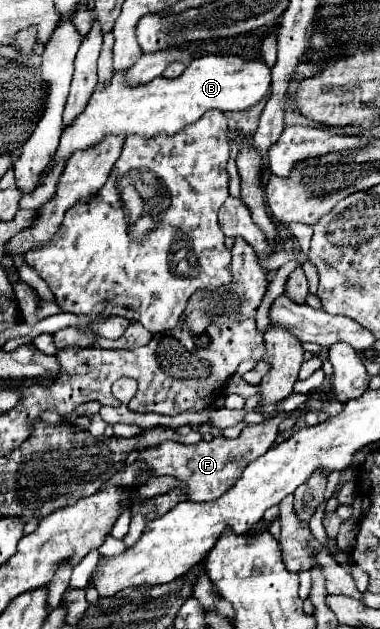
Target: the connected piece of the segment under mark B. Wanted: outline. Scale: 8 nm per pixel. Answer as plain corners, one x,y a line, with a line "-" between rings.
238,55
198,57
184,69
180,77
156,77
148,85
124,85
124,73
128,73
128,69
114,69
108,85
96,85
84,111
62,131
60,145
40,175
38,185
44,183
44,177
48,177
52,167
68,161
68,157
72,157
76,151
98,145
108,135
174,135
180,129
196,123
198,117
202,117
208,109
220,109
222,113
246,111
264,99
272,81
272,69
262,59
242,59

